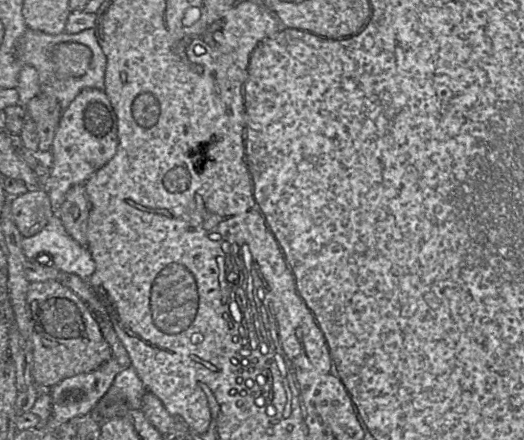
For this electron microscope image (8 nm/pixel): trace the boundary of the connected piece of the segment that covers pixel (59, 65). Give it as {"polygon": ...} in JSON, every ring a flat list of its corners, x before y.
{"polygon":[[77,42,59,43,52,52,54,71,61,80,83,76,90,67,91,59,91,49]]}

